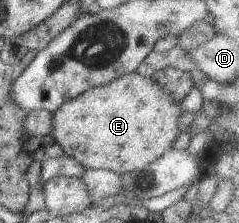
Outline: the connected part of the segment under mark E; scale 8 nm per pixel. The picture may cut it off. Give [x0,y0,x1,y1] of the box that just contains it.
[50,72,182,175]

